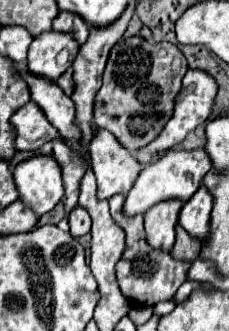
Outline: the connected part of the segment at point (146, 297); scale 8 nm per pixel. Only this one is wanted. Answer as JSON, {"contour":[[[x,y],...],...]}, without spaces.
{"contour":[[[116,194],[110,198],[110,214],[112,214],[114,222],[126,232],[126,250],[116,264],[116,278],[118,278],[120,290],[126,298],[132,300],[132,304],[140,304],[140,306],[170,300],[176,294],[176,290],[182,286],[182,282],[186,282],[186,272],[188,272],[190,264],[172,260],[172,256],[168,252],[152,250],[144,238],[144,226],[142,226],[144,218],[142,216],[126,218],[122,214],[122,204],[124,204],[122,194]]]}

